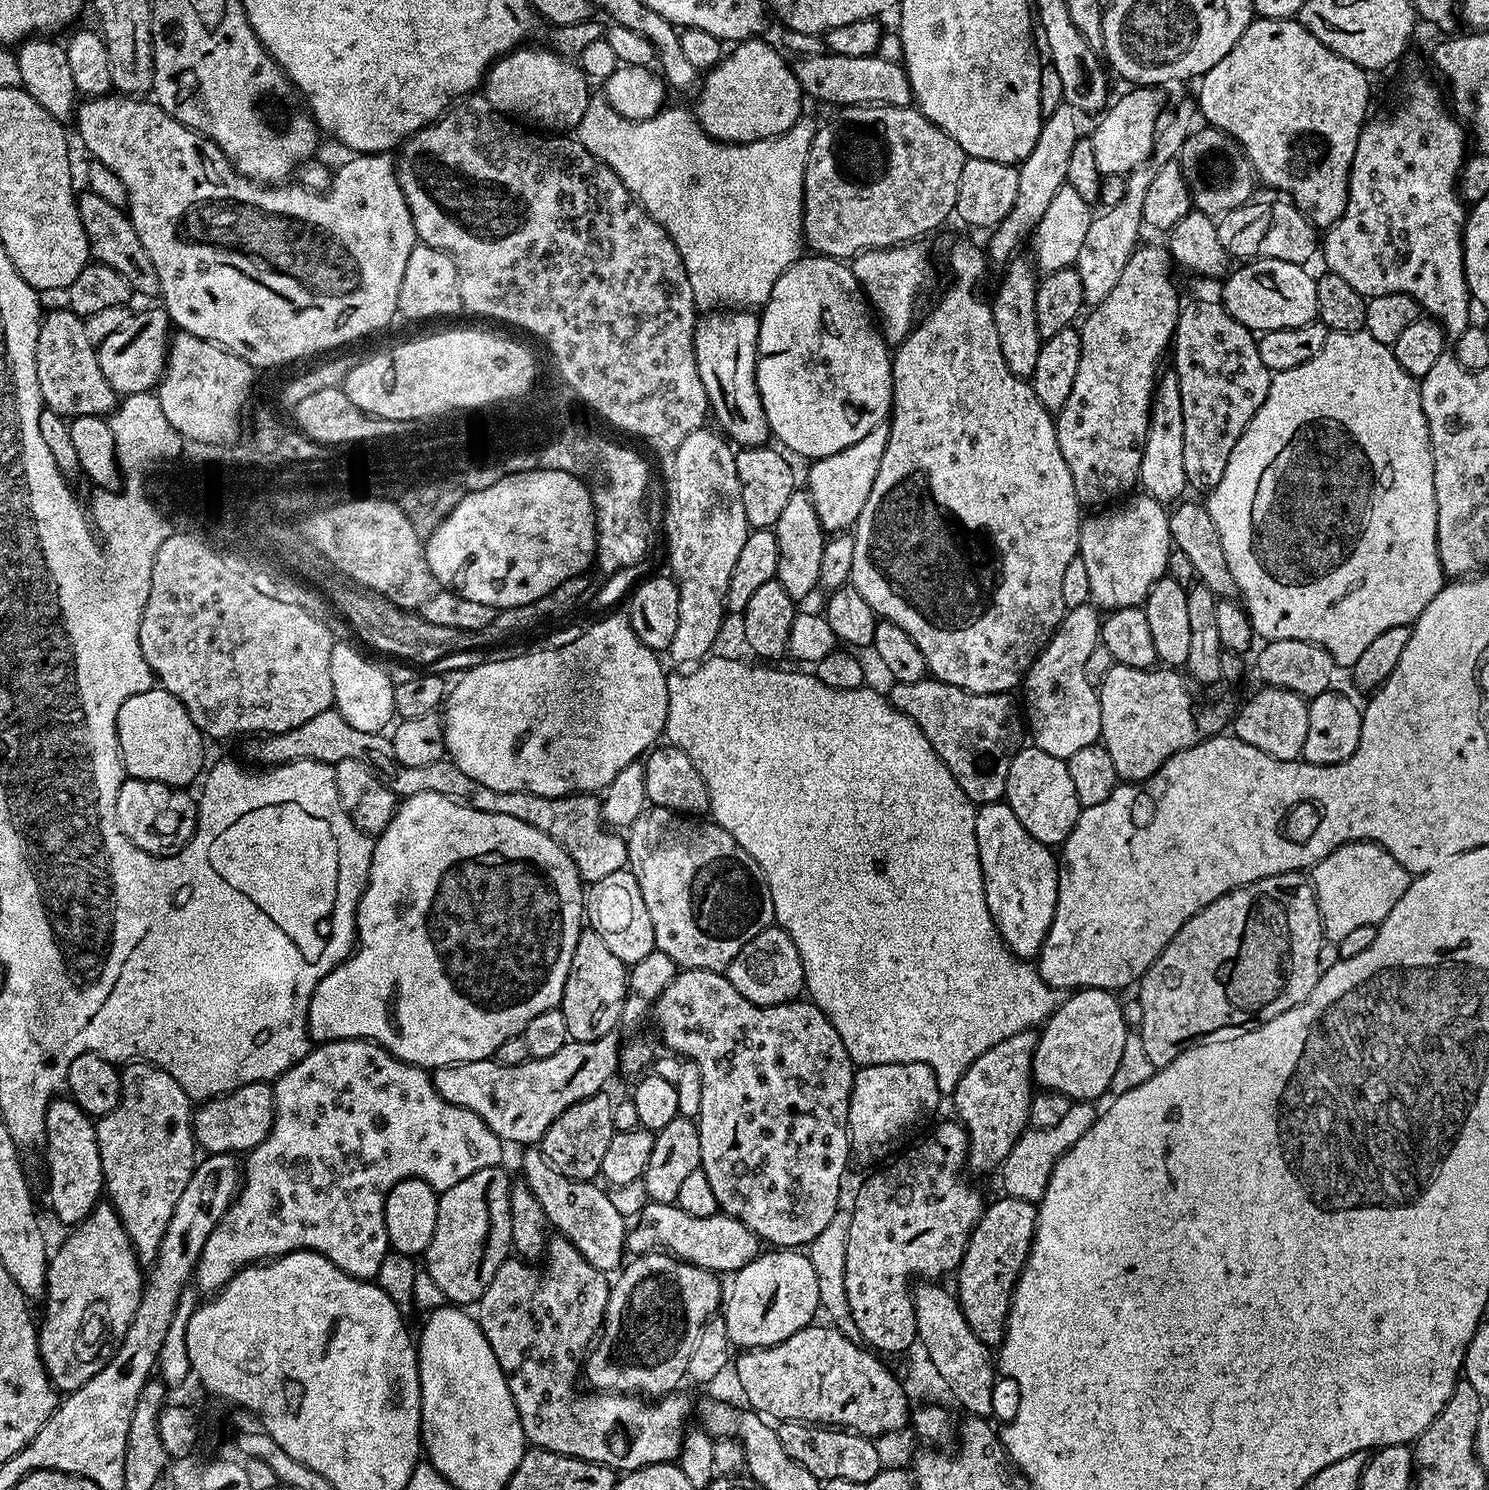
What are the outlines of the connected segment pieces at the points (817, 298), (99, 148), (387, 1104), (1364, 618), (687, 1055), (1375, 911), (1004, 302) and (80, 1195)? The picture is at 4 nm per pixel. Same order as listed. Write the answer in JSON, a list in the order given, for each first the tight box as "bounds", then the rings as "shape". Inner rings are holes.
[{"bounds":[756,254,892,458],"shape":[[[815,254],[801,255],[799,260],[792,263],[789,268],[780,275],[778,282],[774,282],[774,290],[770,298],[759,313],[760,329],[758,330],[758,342],[756,343],[756,385],[758,394],[762,398],[762,410],[766,410],[766,422],[769,433],[776,436],[785,444],[783,447],[789,453],[797,452],[807,458],[819,458],[838,454],[838,450],[846,450],[846,446],[854,446],[858,438],[870,434],[874,426],[885,423],[889,419],[892,410],[892,356],[889,345],[885,344],[880,329],[874,323],[873,313],[860,289],[860,283],[854,278],[851,267],[843,260],[833,260],[830,256],[817,256]]]},{"bounds":[74,94,418,370],"shape":[[[119,94],[93,96],[85,99],[76,109],[74,125],[80,131],[80,140],[93,152],[95,163],[105,164],[126,186],[128,202],[126,211],[132,218],[132,225],[142,238],[154,270],[158,270],[159,293],[164,296],[162,307],[168,313],[169,320],[181,332],[189,332],[203,340],[213,340],[223,348],[229,348],[238,354],[247,364],[257,370],[280,368],[283,364],[292,364],[295,360],[304,360],[315,352],[328,352],[331,348],[340,348],[359,336],[368,336],[379,328],[384,328],[398,316],[398,294],[402,290],[402,274],[406,274],[406,261],[410,250],[418,243],[414,218],[406,202],[406,194],[400,185],[398,164],[391,155],[383,152],[356,154],[339,169],[335,169],[332,187],[326,192],[315,192],[303,188],[299,182],[285,182],[279,186],[265,186],[256,183],[236,171],[235,166],[224,156],[222,149],[212,140],[187,128],[170,114],[160,109],[160,105],[148,98],[129,98]]]},{"bounds":[194,1040,505,1294],"shape":[[[329,1040],[317,1043],[308,1051],[306,1058],[302,1058],[297,1064],[290,1066],[283,1074],[276,1077],[272,1084],[272,1093],[276,1103],[274,1126],[268,1137],[257,1148],[247,1153],[242,1164],[242,1183],[240,1191],[236,1194],[236,1201],[228,1207],[222,1222],[218,1222],[218,1226],[214,1226],[214,1234],[210,1234],[210,1238],[206,1238],[206,1246],[196,1264],[194,1284],[195,1287],[198,1286],[202,1291],[208,1292],[204,1294],[219,1292],[220,1289],[228,1285],[230,1278],[234,1278],[236,1272],[247,1268],[249,1264],[275,1260],[277,1256],[285,1256],[291,1252],[317,1252],[330,1258],[330,1262],[334,1262],[334,1266],[338,1266],[338,1270],[342,1270],[359,1280],[375,1281],[378,1270],[382,1270],[382,1262],[390,1251],[384,1207],[390,1190],[398,1181],[413,1178],[425,1180],[439,1194],[450,1190],[450,1186],[458,1186],[458,1182],[462,1182],[462,1178],[466,1178],[478,1170],[497,1167],[501,1163],[500,1159],[504,1156],[505,1145],[488,1129],[486,1122],[482,1122],[482,1118],[478,1118],[478,1114],[446,1102],[434,1090],[429,1073],[425,1069],[400,1060],[392,1053],[387,1052],[382,1045],[373,1044],[371,1040]]]},{"bounds":[1206,330,1446,670],"shape":[[[1363,330],[1358,332],[1329,332],[1326,338],[1326,346],[1322,346],[1322,350],[1318,350],[1318,354],[1314,354],[1314,358],[1310,358],[1310,362],[1302,362],[1302,366],[1294,366],[1294,370],[1282,370],[1273,375],[1270,394],[1266,398],[1266,402],[1262,402],[1262,406],[1256,411],[1254,418],[1248,424],[1248,428],[1242,434],[1242,438],[1238,438],[1238,442],[1230,454],[1230,462],[1226,462],[1226,474],[1222,474],[1222,482],[1218,482],[1218,486],[1210,489],[1207,496],[1206,503],[1210,510],[1210,518],[1214,518],[1214,526],[1218,526],[1218,534],[1222,538],[1222,550],[1226,550],[1226,562],[1230,565],[1230,574],[1234,574],[1236,591],[1249,618],[1252,620],[1253,633],[1259,639],[1261,636],[1261,641],[1294,638],[1302,642],[1317,644],[1332,655],[1334,662],[1341,669],[1350,670],[1354,666],[1354,662],[1358,662],[1362,650],[1366,650],[1366,646],[1370,646],[1370,642],[1374,642],[1374,638],[1378,638],[1378,634],[1390,630],[1390,626],[1402,626],[1403,624],[1411,626],[1415,624],[1417,618],[1422,614],[1422,610],[1426,610],[1426,606],[1430,606],[1434,594],[1438,594],[1438,590],[1444,587],[1446,583],[1446,577],[1438,558],[1438,546],[1436,545],[1434,462],[1432,461],[1432,447],[1428,441],[1428,423],[1424,417],[1422,402],[1420,401],[1420,386],[1417,377],[1406,374],[1406,370],[1402,370],[1402,366],[1398,366],[1398,358],[1394,358],[1389,345],[1378,342],[1378,338],[1374,338],[1370,333]]]},{"bounds":[650,968,854,1250],"shape":[[[685,968],[677,971],[676,977],[670,982],[670,986],[666,986],[666,990],[662,990],[662,994],[656,997],[656,1003],[652,1005],[650,1013],[651,1019],[656,1019],[656,1028],[660,1031],[660,1040],[672,1052],[677,1052],[680,1058],[684,1060],[693,1060],[698,1066],[698,1070],[702,1074],[702,1106],[698,1120],[700,1130],[700,1141],[702,1142],[702,1154],[700,1155],[700,1168],[706,1174],[706,1179],[710,1181],[710,1187],[714,1190],[714,1198],[716,1199],[716,1207],[725,1216],[732,1216],[736,1220],[741,1220],[755,1236],[759,1236],[765,1245],[775,1246],[780,1250],[796,1250],[801,1246],[811,1244],[814,1238],[818,1238],[818,1234],[822,1234],[822,1230],[829,1224],[830,1218],[834,1218],[834,1214],[841,1207],[840,1204],[840,1183],[844,1180],[844,1171],[848,1168],[848,1160],[850,1161],[850,1141],[848,1139],[848,1111],[850,1110],[850,1094],[852,1093],[852,1078],[854,1075],[854,1065],[851,1058],[846,1054],[846,1046],[842,1046],[842,1038],[838,1038],[838,1030],[834,1030],[834,1026],[826,1018],[826,1014],[822,1014],[822,1010],[811,1002],[793,1002],[790,1004],[775,1004],[774,1006],[758,1006],[752,1004],[746,998],[742,998],[742,994],[738,994],[738,990],[734,990],[734,986],[730,986],[727,975],[719,972],[711,972],[710,970],[698,970],[697,968]]]},{"bounds":[1310,841,1412,942],"shape":[[[1368,841],[1335,848],[1310,872],[1325,937],[1338,942],[1355,927],[1379,925],[1409,888],[1412,876],[1384,848]]]},{"bounds":[990,258,1042,378],"shape":[[[1019,258],[1008,261],[1003,269],[1004,277],[996,288],[996,297],[991,297],[990,300],[994,326],[998,326],[998,346],[1002,346],[1002,358],[1006,360],[1008,369],[1021,378],[1031,378],[1034,374],[1034,365],[1038,363],[1042,343],[1038,334],[1038,324],[1034,322],[1038,272],[1028,260],[1027,262]]]},{"bounds":[44,1098,106,1226],"shape":[[[57,1098],[50,1102],[44,1112],[44,1156],[48,1159],[48,1200],[52,1203],[52,1212],[67,1226],[75,1226],[88,1217],[101,1203],[106,1192],[104,1171],[100,1147],[96,1137],[96,1120],[83,1112],[70,1098]]]}]

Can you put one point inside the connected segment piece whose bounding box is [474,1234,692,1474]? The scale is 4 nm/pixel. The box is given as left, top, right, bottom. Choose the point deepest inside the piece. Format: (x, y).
(540, 1322)

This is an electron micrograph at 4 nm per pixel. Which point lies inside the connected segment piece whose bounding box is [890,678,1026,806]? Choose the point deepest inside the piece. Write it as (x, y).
(977, 735)

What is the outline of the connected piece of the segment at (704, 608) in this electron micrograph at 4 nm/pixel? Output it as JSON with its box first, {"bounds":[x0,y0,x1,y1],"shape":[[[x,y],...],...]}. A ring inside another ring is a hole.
{"bounds":[667,426,750,666],"shape":[[[705,426],[686,434],[672,460],[672,541],[668,544],[670,575],[678,586],[678,630],[667,655],[676,666],[692,666],[713,651],[726,617],[730,574],[750,531],[738,486],[736,452],[719,431]]]}

